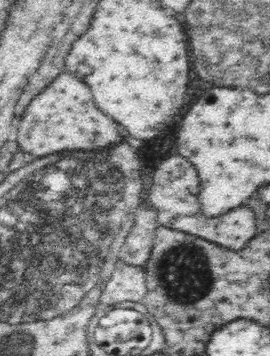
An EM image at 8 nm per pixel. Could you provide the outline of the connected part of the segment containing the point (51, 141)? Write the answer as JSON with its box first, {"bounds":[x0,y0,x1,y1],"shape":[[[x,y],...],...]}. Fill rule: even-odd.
{"bounds":[17,73,123,158],"shape":[[[63,73],[43,93],[39,93],[33,103],[29,103],[19,119],[17,141],[23,151],[39,158],[59,151],[99,151],[119,143],[121,139],[123,133],[119,131],[119,125],[103,111],[97,111],[89,85]]]}

